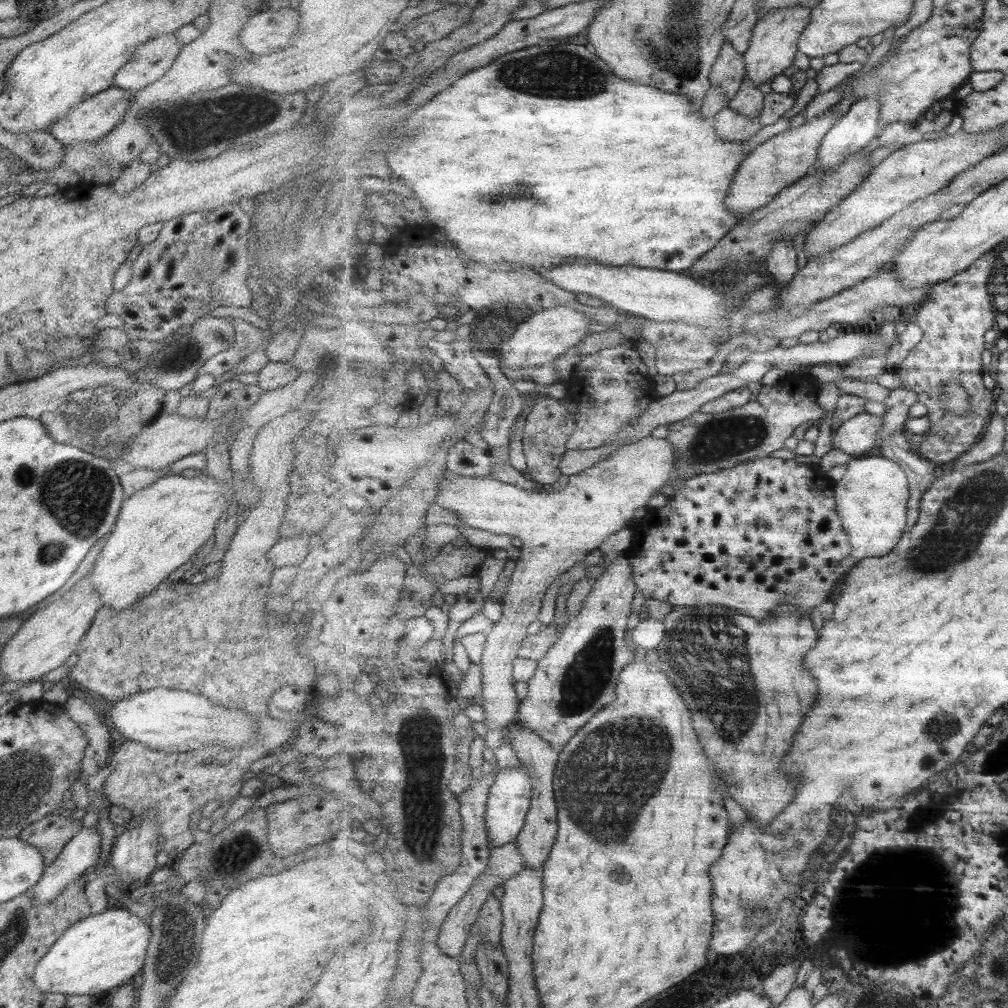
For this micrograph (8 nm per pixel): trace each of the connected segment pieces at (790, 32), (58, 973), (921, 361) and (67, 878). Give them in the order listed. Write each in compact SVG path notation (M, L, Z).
M796 5L783 9L774 9L761 15L761 21L756 27L751 47L745 54L747 62L747 78L752 78L754 84L771 83L788 68L794 66L798 52L801 52L801 38L813 21L814 8Z
M112 904L100 914L83 918L69 926L64 934L38 961L33 974L42 992L67 995L113 992L120 986L138 981L145 965L151 926L130 909Z
M995 252L985 254L968 270L961 272L949 281L938 283L926 301L917 308L918 324L925 334L923 340L914 347L907 358L894 373L898 374L906 386L919 394L919 401L930 407L929 417L933 420L933 429L927 432L928 439L917 447L927 462L935 462L941 469L955 462L983 441L990 416L996 414L998 389L986 388L984 382L984 350L986 334L997 326L999 312L994 307L994 298L990 293L992 277L1000 266L999 256Z
M84 827L64 848L62 852L55 858L55 861L45 868L42 878L28 890L29 894L37 903L47 903L51 901L58 893L65 889L69 882L80 878L84 875L87 868L97 864L99 854L101 854L101 836L98 827Z

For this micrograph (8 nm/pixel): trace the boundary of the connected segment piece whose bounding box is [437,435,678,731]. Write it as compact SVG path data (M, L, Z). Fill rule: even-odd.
M650 435L649 437L644 437L643 440L638 440L636 442L632 442L632 444L627 444L624 448L617 450L610 458L599 462L596 466L589 468L588 470L582 471L580 474L572 475L570 484L566 490L562 490L562 492L558 492L557 490L552 491L552 493L548 493L545 490L524 490L516 485L511 485L507 482L502 482L494 478L494 476L480 476L480 477L467 477L463 475L456 475L453 472L448 472L446 476L439 482L439 495L437 496L437 503L439 505L444 506L457 513L461 520L468 524L471 527L478 528L480 530L486 530L488 532L494 534L505 534L511 536L517 536L520 540L522 540L523 545L521 547L521 557L518 560L518 566L513 573L513 583L508 588L508 593L505 594L505 597L502 598L502 606L503 606L503 617L499 622L495 624L495 628L488 632L489 639L487 642L487 647L485 650L485 655L483 658L483 671L485 674L484 677L484 688L482 696L479 700L479 703L484 706L484 710L486 710L486 725L490 730L503 730L507 731L514 724L518 723L518 714L521 709L521 700L518 699L518 692L516 692L516 683L515 680L515 666L516 661L520 657L520 651L522 650L523 644L527 640L530 634L530 626L535 625L540 618L540 614L542 614L542 606L544 606L544 598L546 598L546 594L548 594L548 590L550 590L550 586L562 577L562 574L568 572L570 568L576 566L578 562L582 562L585 560L586 555L590 554L591 551L600 549L600 546L604 544L612 536L621 530L632 527L632 518L636 516L636 512L640 510L640 508L648 508L648 502L656 496L656 494L660 494L661 490L665 487L669 487L669 481L673 480L673 473L677 469L677 459L678 453L677 448L673 445L673 442L670 442L668 438L655 438Z

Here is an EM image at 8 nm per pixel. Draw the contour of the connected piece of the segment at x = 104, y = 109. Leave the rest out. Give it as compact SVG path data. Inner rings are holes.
M112 85L107 90L84 100L78 107L70 109L68 114L52 123L47 132L66 146L68 144L100 142L106 137L106 134L110 134L111 130L122 122L122 118L129 111L130 99L133 99L133 96L133 92Z

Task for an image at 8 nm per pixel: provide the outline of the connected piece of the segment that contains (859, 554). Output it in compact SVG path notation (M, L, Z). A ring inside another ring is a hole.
M880 456L854 457L846 465L848 468L844 480L838 481L837 499L841 517L844 519L845 528L850 535L854 558L880 558L893 553L908 532L908 504L910 504L910 480L904 467L891 458Z

